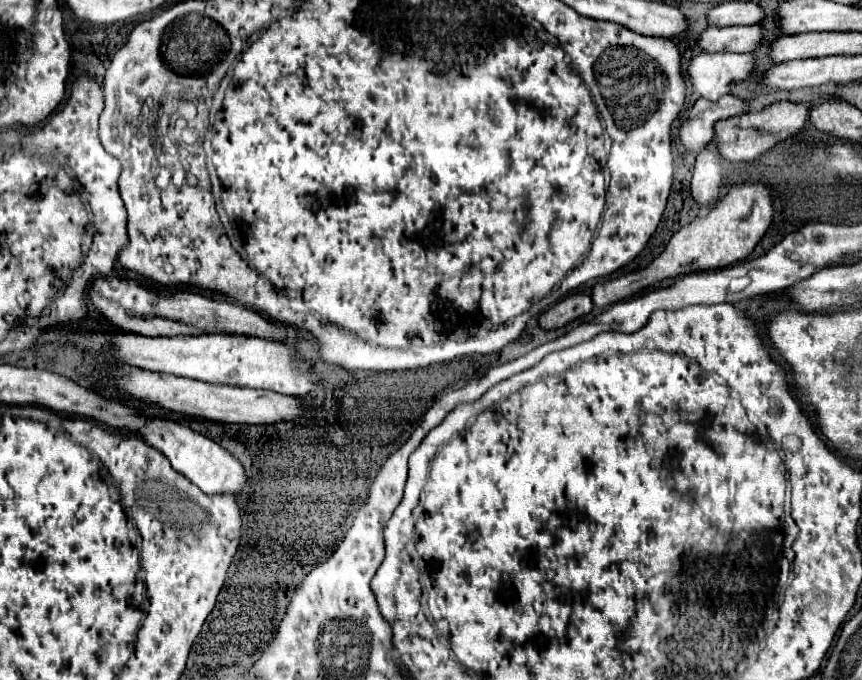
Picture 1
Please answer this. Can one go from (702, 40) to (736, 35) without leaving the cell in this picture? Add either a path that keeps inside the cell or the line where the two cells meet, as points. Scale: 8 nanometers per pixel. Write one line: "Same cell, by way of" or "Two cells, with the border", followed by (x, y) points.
Same cell, by way of (719, 36)

